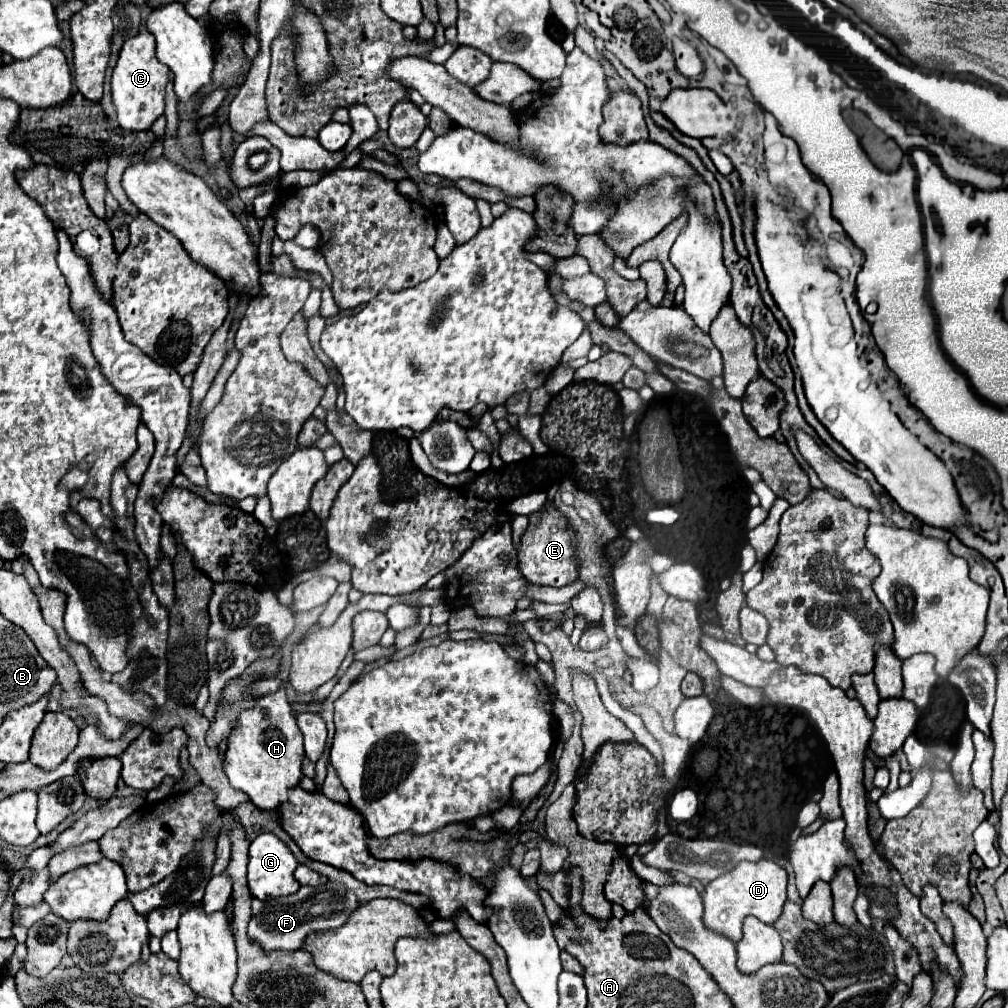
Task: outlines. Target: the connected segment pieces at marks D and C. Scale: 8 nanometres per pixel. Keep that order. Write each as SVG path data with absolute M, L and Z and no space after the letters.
M761 859L757 863L741 861L733 871L713 879L713 883L709 883L701 893L705 905L705 925L735 943L741 939L741 923L747 915L773 925L781 917L783 905L787 901L787 879L787 871L771 859Z
M141 31L123 43L117 67L111 77L113 105L117 109L117 121L125 131L147 131L165 111L165 85L169 81L169 67L155 57L155 37L149 31Z

